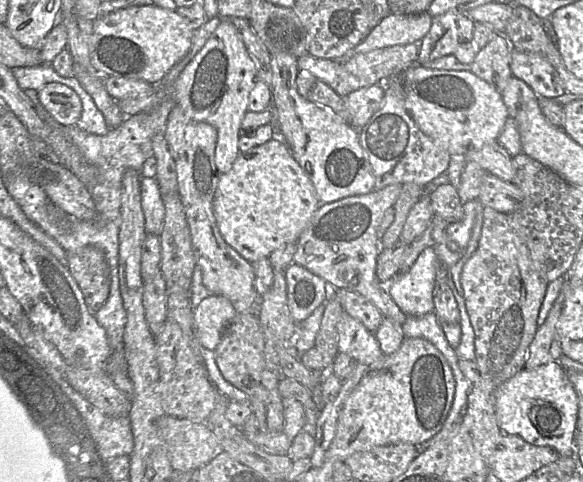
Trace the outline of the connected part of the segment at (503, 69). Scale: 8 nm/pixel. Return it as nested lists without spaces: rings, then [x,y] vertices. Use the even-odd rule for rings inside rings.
[[[494,31],[488,43],[476,54],[469,71],[502,93],[512,76],[510,71],[512,50],[508,39]]]

